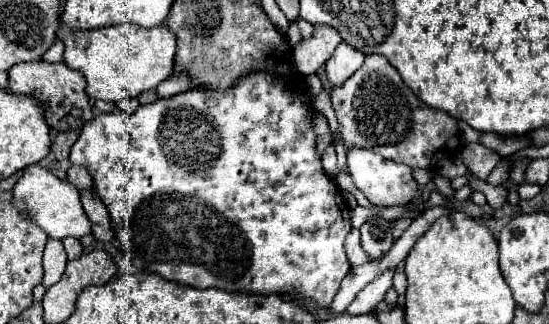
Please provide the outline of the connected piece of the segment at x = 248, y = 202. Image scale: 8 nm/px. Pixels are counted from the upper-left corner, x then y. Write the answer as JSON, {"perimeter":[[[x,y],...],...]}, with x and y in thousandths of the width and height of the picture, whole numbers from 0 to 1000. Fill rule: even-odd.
{"perimeter":[[[457,228],[457,241],[435,247],[424,278],[413,284],[377,284],[377,278],[344,278],[319,290],[301,309],[282,309],[279,321],[253,327],[242,352],[228,346],[195,346],[169,364],[155,383],[140,438],[129,457],[133,506],[166,506],[162,531],[169,543],[169,580],[184,605],[188,630],[199,648],[202,698],[239,790],[239,809],[253,833],[282,840],[301,864],[330,870],[352,889],[403,889],[413,901],[446,901],[446,907],[515,907],[534,914],[548,932],[570,932],[577,951],[596,951],[614,907],[625,858],[639,833],[639,815],[628,784],[628,728],[639,716],[636,642],[625,623],[614,568],[592,537],[585,494],[574,469],[574,407],[566,383],[563,309],[556,296],[534,296],[505,241],[486,241],[486,228]],[[384,667],[399,673],[399,698],[384,691]],[[377,772],[395,784],[395,802],[377,815]]]}

